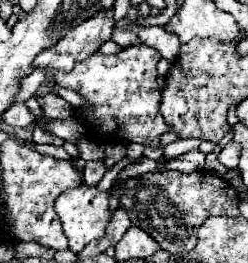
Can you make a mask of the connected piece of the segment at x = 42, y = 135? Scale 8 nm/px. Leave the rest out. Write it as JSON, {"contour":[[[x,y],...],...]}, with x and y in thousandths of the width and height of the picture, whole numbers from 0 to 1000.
{"contour":[[[153,460],[137,471],[133,536],[145,548],[218,548],[226,555],[254,555],[254,548],[262,544],[258,532],[238,525],[206,529],[202,506],[181,502],[169,479],[153,471]]]}

